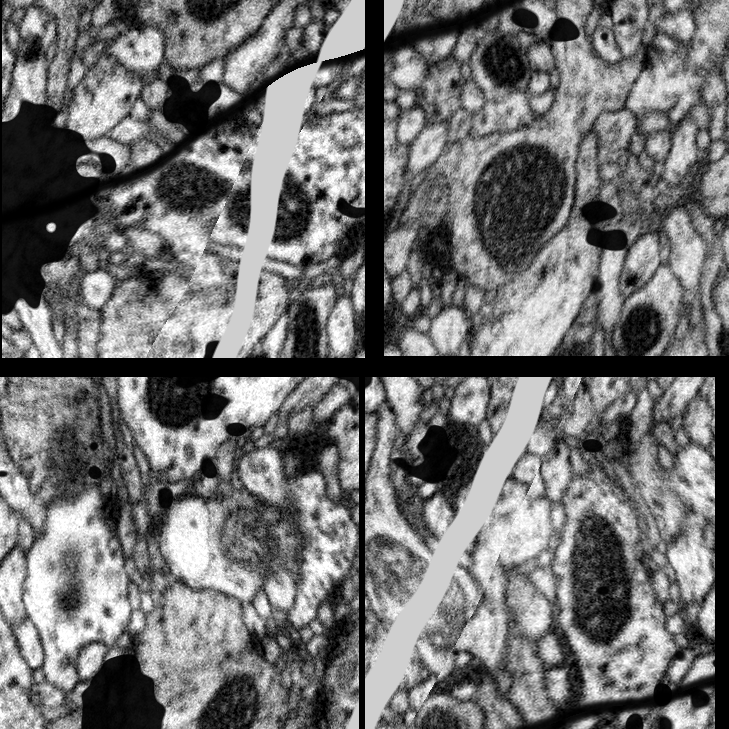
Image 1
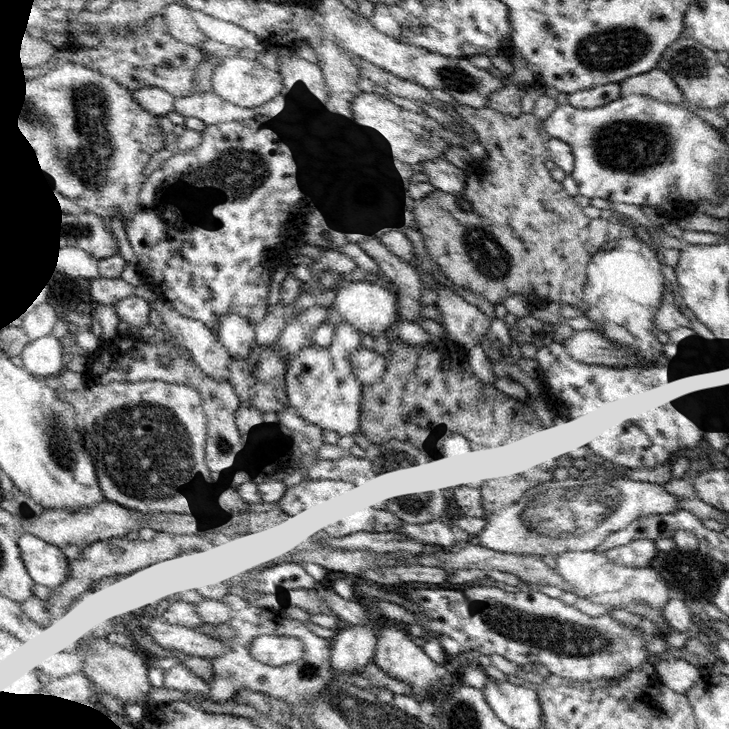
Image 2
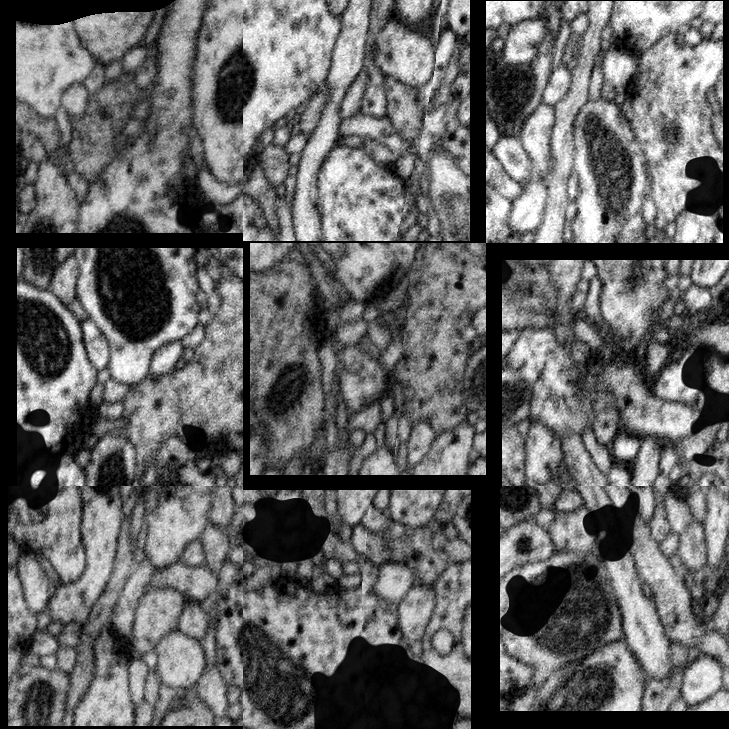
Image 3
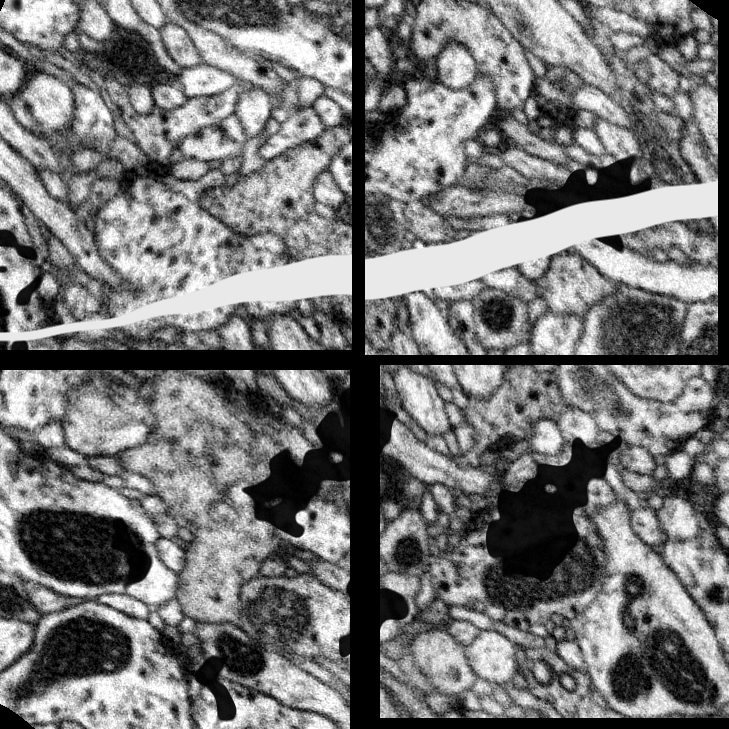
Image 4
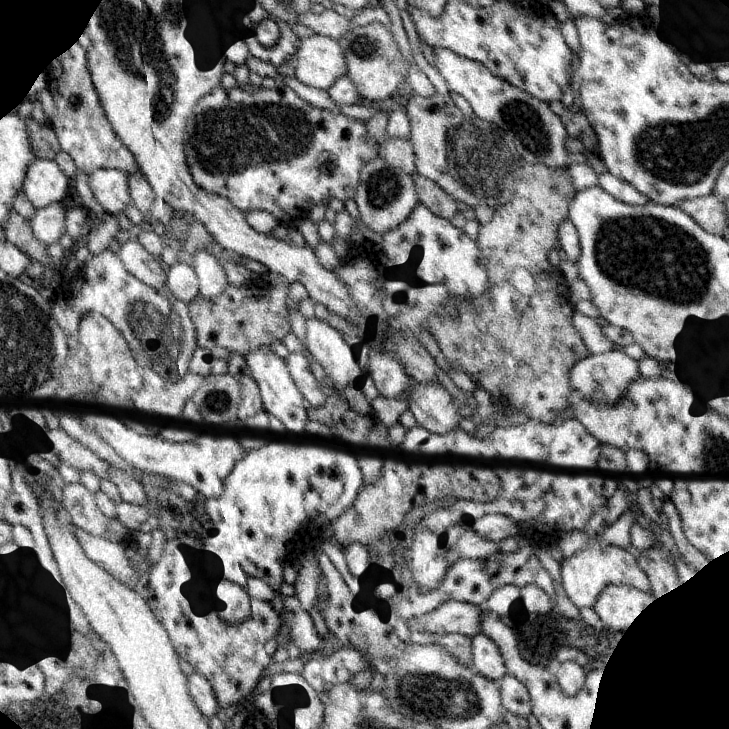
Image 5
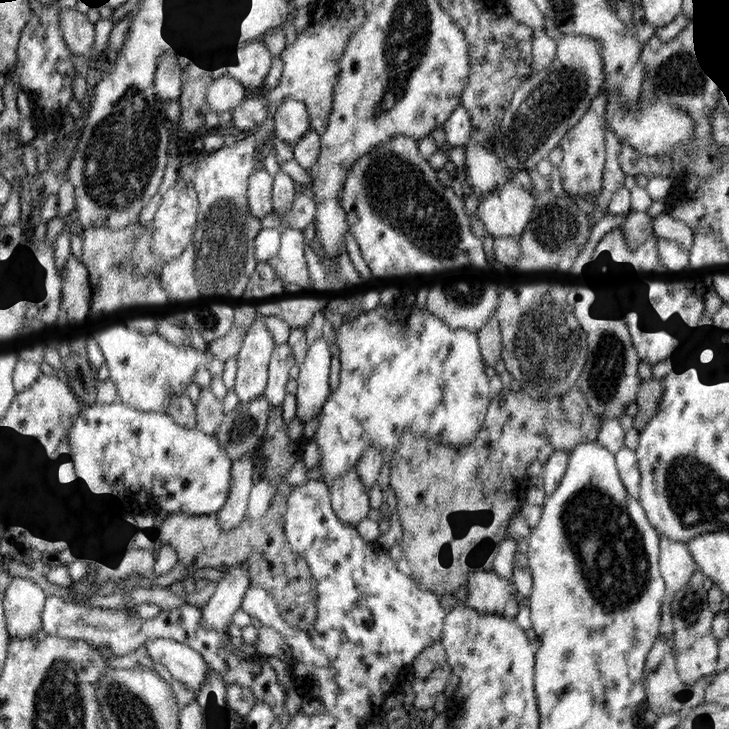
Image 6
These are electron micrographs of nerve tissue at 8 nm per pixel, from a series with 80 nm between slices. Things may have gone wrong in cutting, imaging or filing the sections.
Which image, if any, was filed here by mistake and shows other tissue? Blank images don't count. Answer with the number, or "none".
none

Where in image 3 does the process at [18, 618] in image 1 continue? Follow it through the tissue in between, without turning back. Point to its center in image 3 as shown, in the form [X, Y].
[65, 284]

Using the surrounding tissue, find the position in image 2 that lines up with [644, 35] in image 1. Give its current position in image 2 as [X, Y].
[294, 613]

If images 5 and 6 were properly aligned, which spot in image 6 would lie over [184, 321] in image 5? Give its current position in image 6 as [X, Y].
[239, 275]

